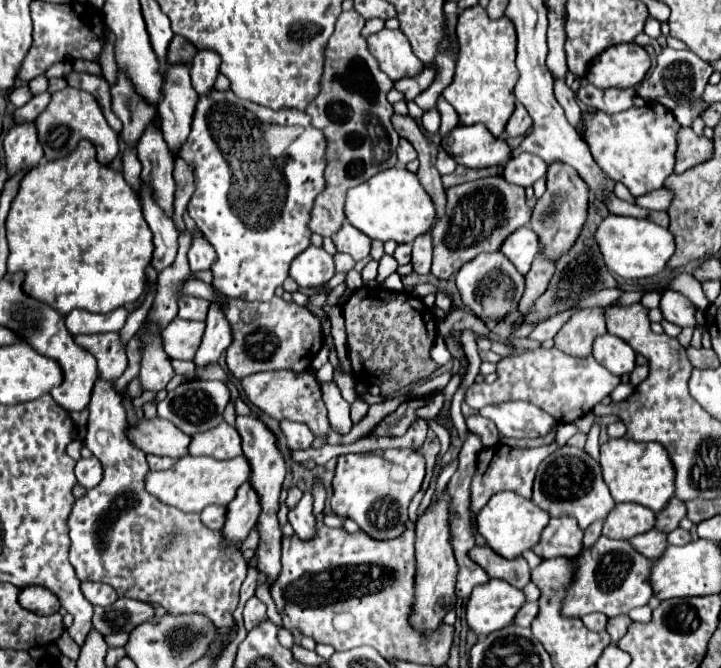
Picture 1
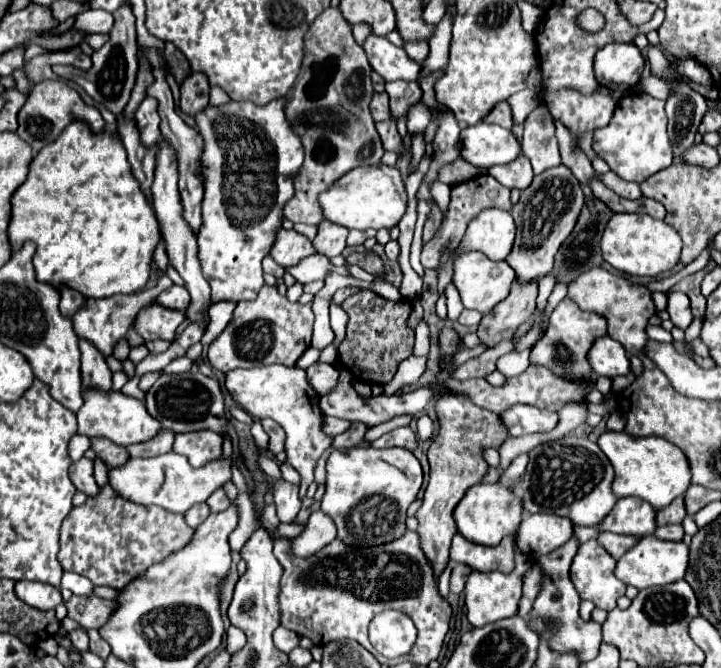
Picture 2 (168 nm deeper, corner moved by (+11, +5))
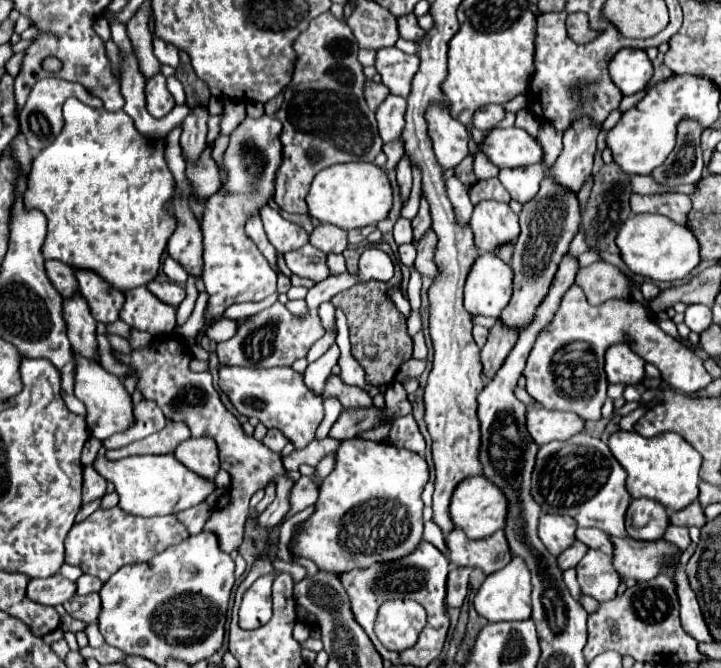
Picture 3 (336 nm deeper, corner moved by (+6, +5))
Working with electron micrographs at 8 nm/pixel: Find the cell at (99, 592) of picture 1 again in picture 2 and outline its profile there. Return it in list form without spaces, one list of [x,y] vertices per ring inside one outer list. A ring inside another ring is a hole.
[[[63,573],[61,587],[69,589],[73,595],[85,595],[85,597],[93,595],[93,589],[95,589],[95,585],[89,583],[89,579],[85,579],[83,575],[77,575],[77,573]]]

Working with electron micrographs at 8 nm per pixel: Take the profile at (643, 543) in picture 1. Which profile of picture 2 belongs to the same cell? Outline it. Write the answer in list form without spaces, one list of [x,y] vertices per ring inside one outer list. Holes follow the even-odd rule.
[[[601,533],[599,537],[597,537],[597,541],[615,557],[615,559],[619,559],[621,555],[625,555],[625,551],[629,549],[629,547],[633,547],[635,543],[639,543],[641,541],[641,537],[629,537],[629,535],[617,535],[617,533]]]

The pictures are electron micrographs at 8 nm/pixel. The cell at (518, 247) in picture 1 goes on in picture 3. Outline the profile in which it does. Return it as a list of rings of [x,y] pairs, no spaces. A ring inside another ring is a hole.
[[[498,201],[478,203],[470,217],[470,227],[480,251],[496,251],[498,245],[514,241],[520,231],[518,215]]]

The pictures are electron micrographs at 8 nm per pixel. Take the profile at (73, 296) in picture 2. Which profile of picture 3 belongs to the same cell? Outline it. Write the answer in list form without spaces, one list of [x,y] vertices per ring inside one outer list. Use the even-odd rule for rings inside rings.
[[[46,261],[46,275],[50,275],[50,283],[54,283],[54,289],[62,295],[62,297],[72,297],[78,289],[76,277],[72,267],[66,267],[66,263],[58,263],[58,261]]]

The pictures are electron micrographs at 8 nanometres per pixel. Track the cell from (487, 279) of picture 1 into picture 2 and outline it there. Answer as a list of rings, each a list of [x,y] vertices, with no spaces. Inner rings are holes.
[[[467,251],[459,255],[453,263],[453,283],[461,295],[463,305],[467,309],[477,309],[483,315],[489,313],[497,303],[501,303],[509,295],[513,279],[513,269],[505,261],[491,261],[487,255],[481,255],[479,251]]]

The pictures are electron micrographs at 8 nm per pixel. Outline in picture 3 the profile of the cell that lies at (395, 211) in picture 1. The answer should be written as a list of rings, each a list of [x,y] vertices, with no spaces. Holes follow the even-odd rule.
[[[360,161],[342,163],[342,165],[326,167],[314,177],[306,203],[310,217],[322,223],[332,223],[348,231],[354,227],[374,225],[386,219],[392,207],[392,187],[388,175],[374,163],[360,163]]]

